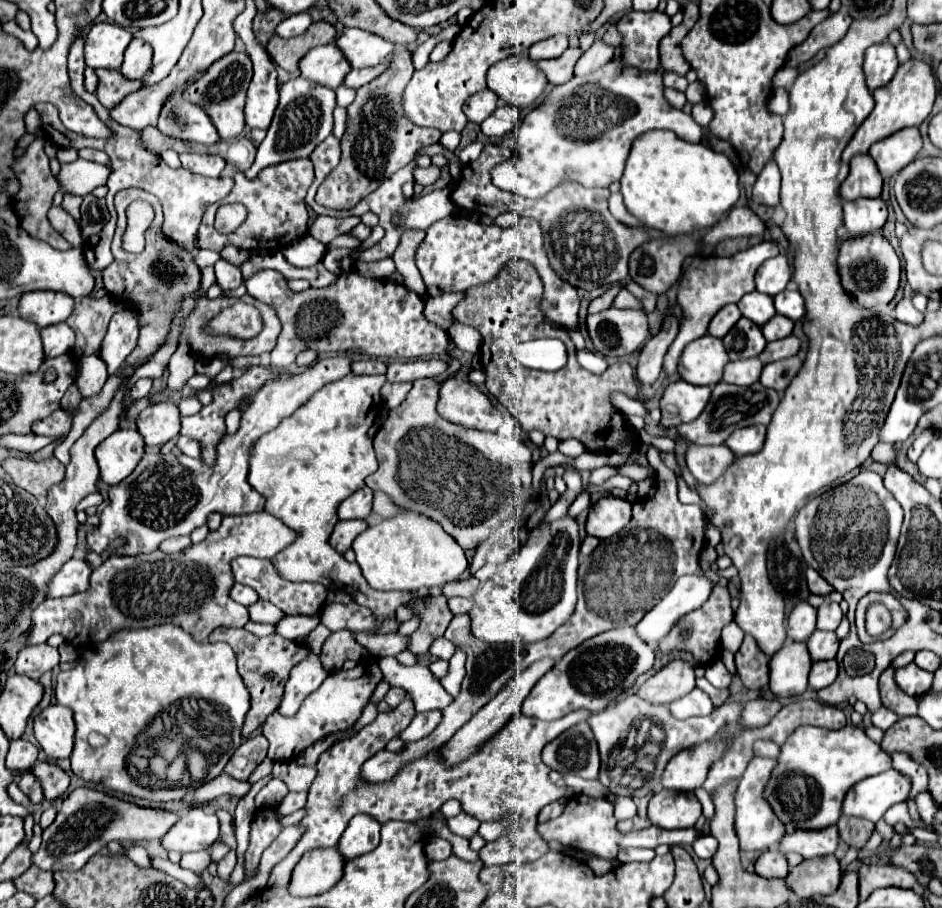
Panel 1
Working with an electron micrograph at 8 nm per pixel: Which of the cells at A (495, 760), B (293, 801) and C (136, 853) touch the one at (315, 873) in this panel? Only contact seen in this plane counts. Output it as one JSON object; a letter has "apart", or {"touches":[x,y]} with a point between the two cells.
{"A":{"touches":[306,852]},"B":"apart","C":"apart"}

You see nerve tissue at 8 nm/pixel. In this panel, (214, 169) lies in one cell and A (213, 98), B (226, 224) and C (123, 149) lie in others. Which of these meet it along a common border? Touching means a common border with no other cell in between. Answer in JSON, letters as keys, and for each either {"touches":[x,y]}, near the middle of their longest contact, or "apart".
{"A":"apart","B":"apart","C":{"touches":[200,174]}}

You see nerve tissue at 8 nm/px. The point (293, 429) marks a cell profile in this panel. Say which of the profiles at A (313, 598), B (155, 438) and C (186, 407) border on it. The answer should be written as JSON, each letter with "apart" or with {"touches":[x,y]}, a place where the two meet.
{"A":{"touches":[296,582]},"B":"apart","C":"apart"}

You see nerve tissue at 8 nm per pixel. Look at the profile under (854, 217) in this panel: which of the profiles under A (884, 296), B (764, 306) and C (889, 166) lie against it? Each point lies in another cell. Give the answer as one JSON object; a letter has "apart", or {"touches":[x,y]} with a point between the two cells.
{"A":{"touches":[864,234]},"B":"apart","C":"apart"}

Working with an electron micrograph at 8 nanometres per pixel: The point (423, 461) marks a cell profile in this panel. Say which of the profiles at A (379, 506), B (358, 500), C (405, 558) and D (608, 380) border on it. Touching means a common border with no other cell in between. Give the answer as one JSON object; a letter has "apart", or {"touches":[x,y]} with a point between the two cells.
{"A":{"touches":[389,498]},"B":{"touches":[370,488]},"C":{"touches":[438,523]},"D":{"touches":[510,413]}}

